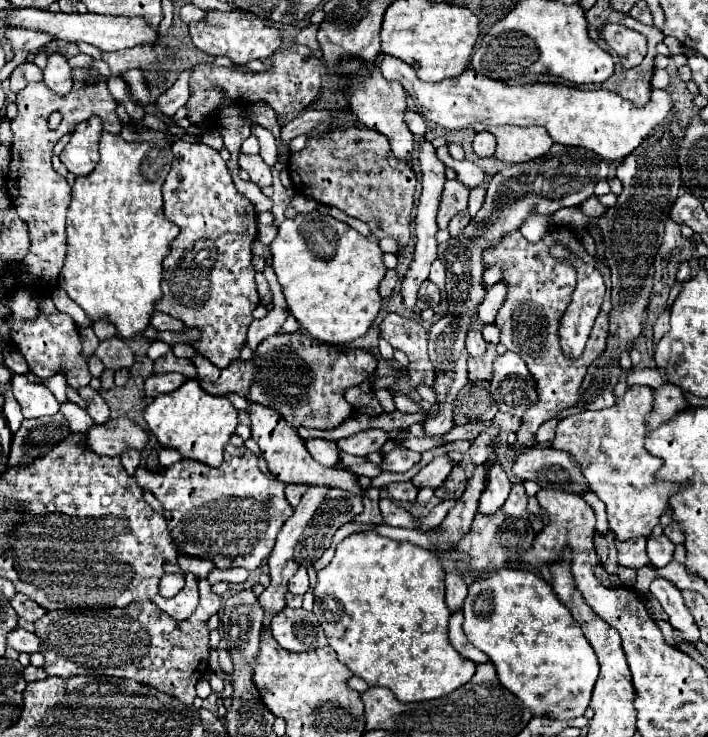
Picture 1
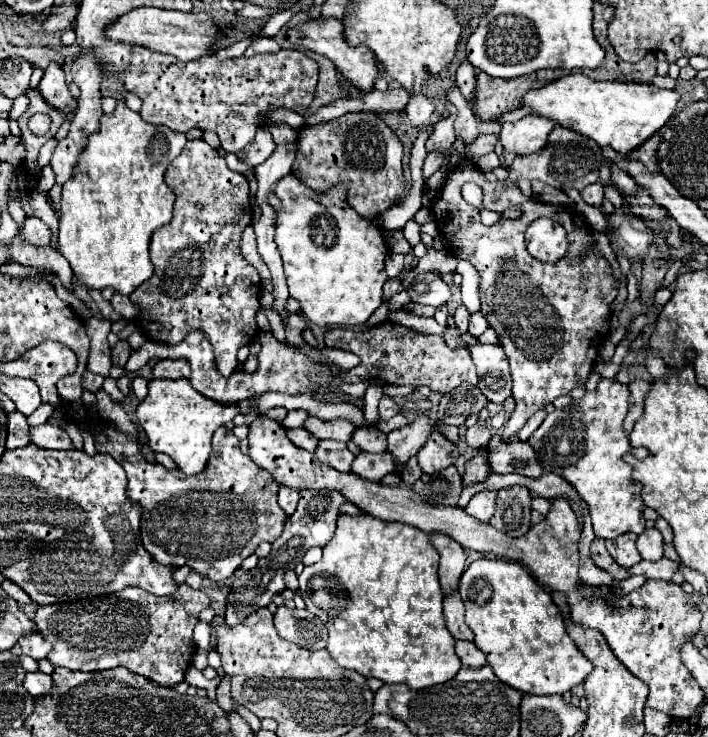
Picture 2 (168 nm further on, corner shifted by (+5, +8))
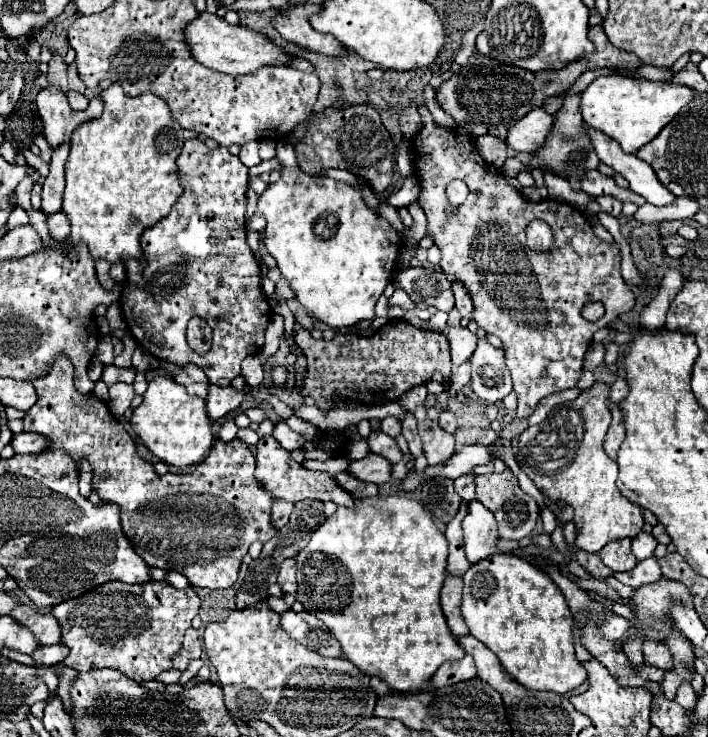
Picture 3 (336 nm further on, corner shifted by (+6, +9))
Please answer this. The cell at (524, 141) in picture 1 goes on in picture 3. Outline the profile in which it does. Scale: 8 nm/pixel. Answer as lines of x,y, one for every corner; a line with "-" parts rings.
544,107
532,109
524,119
520,119
512,131
508,131
508,145
516,151
534,153
552,133
554,117
544,111

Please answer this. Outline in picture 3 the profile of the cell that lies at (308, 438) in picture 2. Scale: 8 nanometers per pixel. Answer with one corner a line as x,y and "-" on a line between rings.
284,421
276,423
274,431
272,431
272,437
286,449
286,451
294,451
294,449
300,449
300,443
304,443
304,437
300,433
294,433

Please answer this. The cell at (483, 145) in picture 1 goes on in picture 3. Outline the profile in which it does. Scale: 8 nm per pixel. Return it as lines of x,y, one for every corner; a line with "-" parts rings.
482,135
480,139
476,139
476,147
478,147
478,153
480,157
488,163
488,165
494,165
494,167
502,167
506,157
508,157
508,151
506,151
506,143
492,137
492,135

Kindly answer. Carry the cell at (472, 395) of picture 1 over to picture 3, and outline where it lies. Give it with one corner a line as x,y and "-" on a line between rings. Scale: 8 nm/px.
446,409
440,413
440,421
438,421
438,423
440,423
440,427
442,427
444,431
448,431
448,433
454,433
454,431
456,431
456,417
454,417
450,411
446,411

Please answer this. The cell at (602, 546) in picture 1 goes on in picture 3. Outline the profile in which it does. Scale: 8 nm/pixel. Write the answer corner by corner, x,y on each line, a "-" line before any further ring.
578,551
578,553
576,553
576,561
578,561
592,577
596,577
596,579
606,579
606,577
612,577
612,573
614,573
612,569
604,567
600,555
588,555
586,551

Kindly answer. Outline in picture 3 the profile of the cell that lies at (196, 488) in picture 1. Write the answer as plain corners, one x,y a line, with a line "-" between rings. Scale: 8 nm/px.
58,359
44,379
32,381
38,393
38,401
24,417
24,431
40,433
48,441
50,449
62,447
74,459
78,471
82,459
92,465
92,489
102,501
116,503
120,507
122,531
134,547
136,555
140,555
148,567
178,571
188,579
192,587
200,589
232,587
238,579
238,569
242,557
248,553
248,547
254,541
266,543
276,533
276,529
270,525
270,505
274,499
254,481
256,459
252,457
250,449
238,439
234,439
232,443
216,441
202,465
194,467
188,473
166,473
158,479
154,475
154,467
136,455
132,437
112,417
108,405
96,395
78,393
72,387
70,375
72,365
68,363
68,359

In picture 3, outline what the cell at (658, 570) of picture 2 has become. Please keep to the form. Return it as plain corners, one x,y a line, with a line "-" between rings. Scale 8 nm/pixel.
650,557
650,559
638,561
638,565
636,565
632,571
614,573
614,577
616,577
620,583
638,589
638,587
642,587
642,585
648,585
648,583
658,581
662,575
660,575
658,559
656,559
656,557

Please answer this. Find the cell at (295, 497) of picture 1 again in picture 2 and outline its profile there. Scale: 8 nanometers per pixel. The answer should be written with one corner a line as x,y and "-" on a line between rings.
285,486
279,488
279,506
285,510
287,516
291,516
295,512
297,502
299,502
299,492
297,490
291,490
291,488
285,488

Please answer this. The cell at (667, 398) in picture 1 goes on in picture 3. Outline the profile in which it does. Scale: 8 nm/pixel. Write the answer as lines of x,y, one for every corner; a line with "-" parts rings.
616,403
610,405
610,411
612,411
612,423
610,423
606,439
604,439
604,451
608,457
612,457
616,461
618,447
624,441
624,425
622,425
622,411

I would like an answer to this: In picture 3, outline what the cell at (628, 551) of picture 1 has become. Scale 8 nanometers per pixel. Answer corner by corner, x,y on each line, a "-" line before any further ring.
630,539
612,541
600,551
600,559
606,567
610,567
614,573
618,571
632,571
636,567
636,557
630,551

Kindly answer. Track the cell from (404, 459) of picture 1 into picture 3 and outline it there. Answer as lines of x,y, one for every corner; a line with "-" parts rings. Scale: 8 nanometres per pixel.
346,471
338,473
334,479
336,479
336,483
338,483
344,491
348,491
348,493
350,493
352,497
356,497
356,499
374,497
374,495
378,493
378,487
376,487
376,485
372,485
372,483
360,483
358,479
352,479
350,475
346,475

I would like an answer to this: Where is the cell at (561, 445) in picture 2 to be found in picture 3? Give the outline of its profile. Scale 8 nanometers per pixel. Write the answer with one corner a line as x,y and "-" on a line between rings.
594,383
590,389
582,391
574,401
556,405
548,417
538,423
526,427
520,437
518,437
518,465
520,469
532,479
532,483
546,495
552,503
562,501
564,505
570,505
574,509
574,525
578,529
576,535
576,547
584,549
588,553
598,553
606,543
610,541
620,541
624,537
636,537
642,531
644,519
642,519
642,509
624,499
624,495
616,487
616,477
618,477
618,463
608,459
604,453
602,441
608,431
608,423
612,419
608,411
608,395
610,387
606,383

